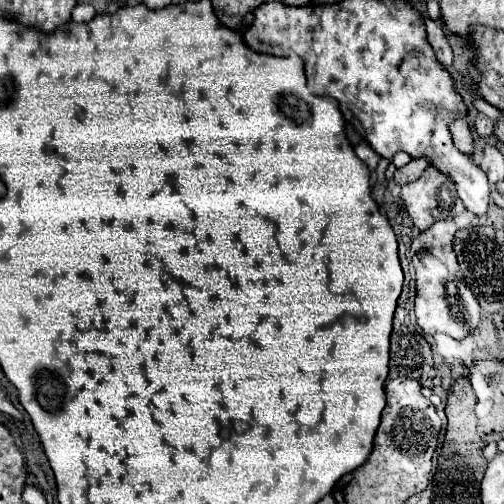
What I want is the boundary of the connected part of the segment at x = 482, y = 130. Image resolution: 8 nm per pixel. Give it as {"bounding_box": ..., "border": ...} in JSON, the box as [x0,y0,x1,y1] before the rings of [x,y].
{"bounding_box":[476,114,496,138],"border":[[[478,114],[478,118],[476,118],[476,130],[478,130],[478,134],[480,134],[480,138],[486,138],[486,136],[492,136],[494,134],[494,130],[496,130],[496,120],[490,120],[488,116],[484,116],[484,114]]]}

